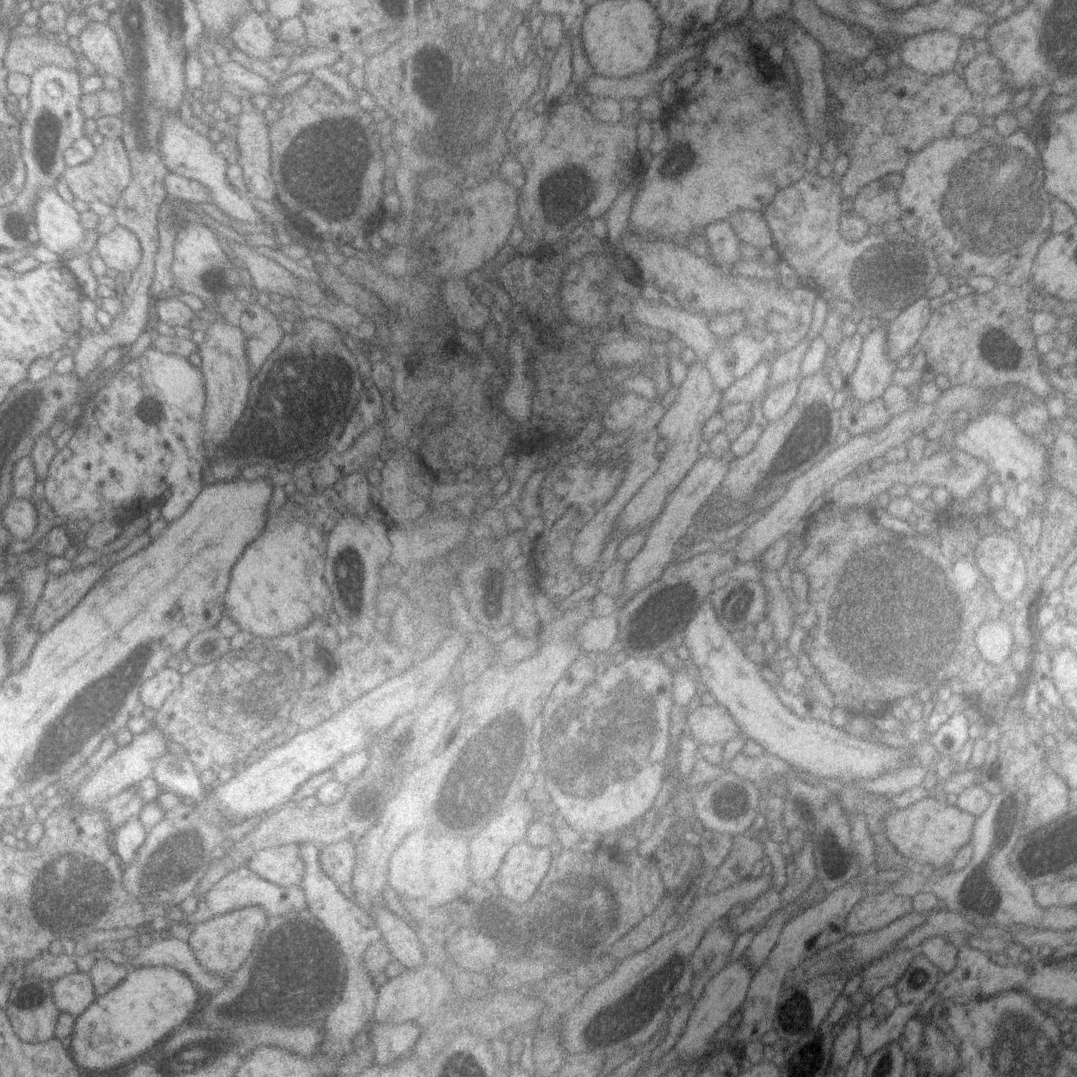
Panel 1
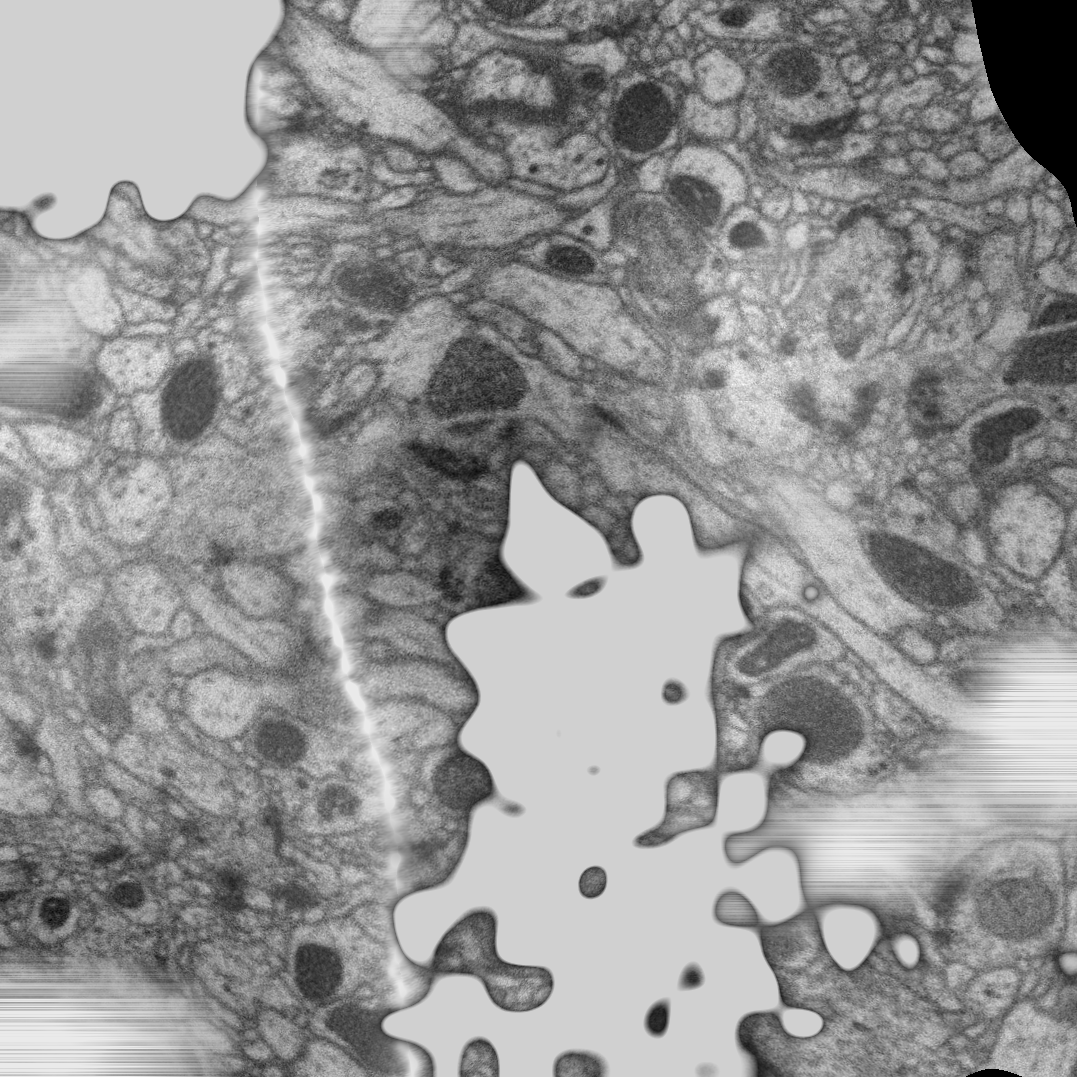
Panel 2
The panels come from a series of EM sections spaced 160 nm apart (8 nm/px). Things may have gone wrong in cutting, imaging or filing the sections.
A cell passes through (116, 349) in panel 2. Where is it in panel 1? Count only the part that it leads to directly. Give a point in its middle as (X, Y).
(220, 942)

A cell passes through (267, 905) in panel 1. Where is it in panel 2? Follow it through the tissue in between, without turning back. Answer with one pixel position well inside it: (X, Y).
(85, 287)

